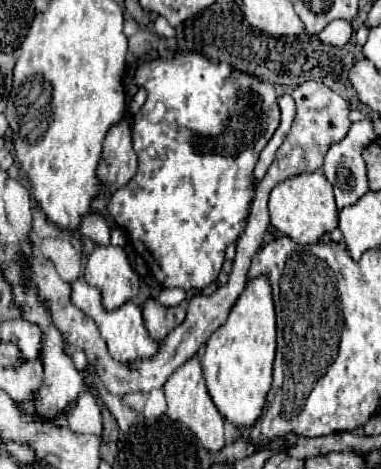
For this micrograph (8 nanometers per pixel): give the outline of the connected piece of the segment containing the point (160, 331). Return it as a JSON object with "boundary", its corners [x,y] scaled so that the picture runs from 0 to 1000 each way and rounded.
{"boundary":[[[388,638],[373,659],[378,659],[383,701],[388,701],[394,719],[399,719],[409,731],[425,731],[430,719],[436,719],[467,689],[478,689],[478,680],[483,680],[483,672],[488,672],[488,655],[483,655],[483,650],[457,655],[457,659],[436,659],[436,655],[425,655],[415,642],[404,642],[404,638]]]}

